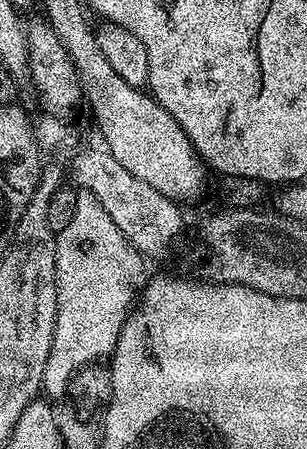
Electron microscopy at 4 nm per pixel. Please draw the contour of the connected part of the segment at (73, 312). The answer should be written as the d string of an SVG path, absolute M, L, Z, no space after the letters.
M83 190L77 191L76 197L78 203L74 209L74 222L69 222L66 230L62 230L56 237L56 325L42 385L43 391L49 392L49 397L57 398L67 393L70 378L78 369L85 364L111 357L120 337L120 328L128 319L129 311L146 283L145 257L127 240L122 230L114 226L110 214L102 210L102 202L98 202L94 194Z

